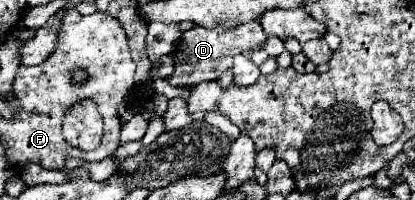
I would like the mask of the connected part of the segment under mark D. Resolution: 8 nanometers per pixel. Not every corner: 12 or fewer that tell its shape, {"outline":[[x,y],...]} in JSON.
{"outline":[[259,22],[193,26],[175,52],[171,86],[219,80],[235,54],[261,50]]}

